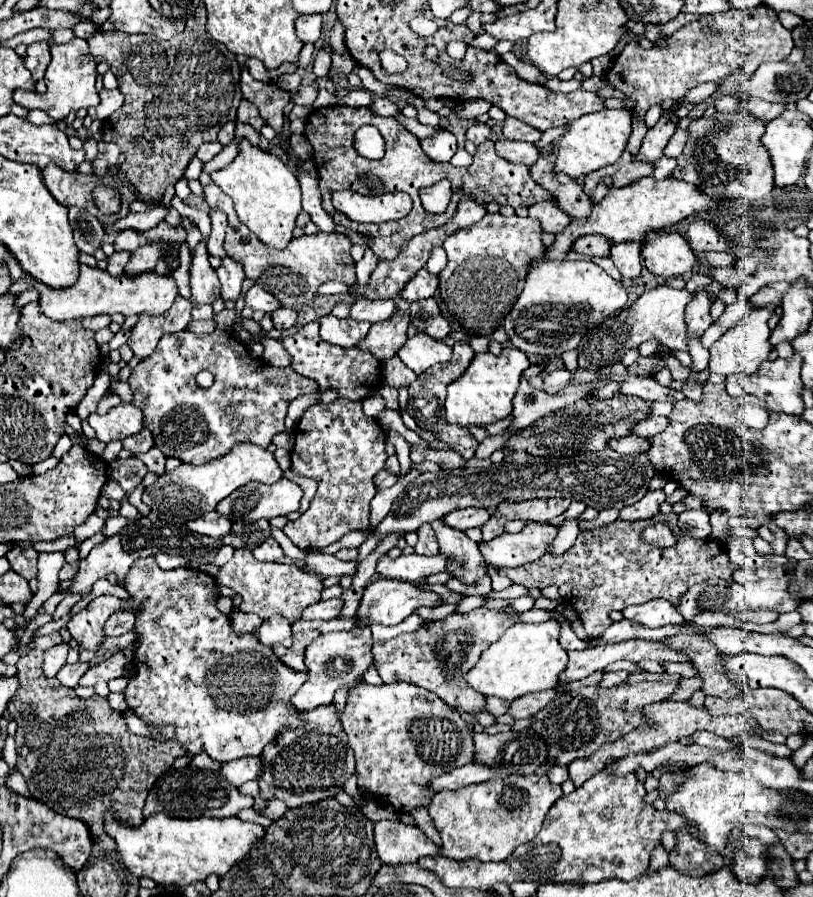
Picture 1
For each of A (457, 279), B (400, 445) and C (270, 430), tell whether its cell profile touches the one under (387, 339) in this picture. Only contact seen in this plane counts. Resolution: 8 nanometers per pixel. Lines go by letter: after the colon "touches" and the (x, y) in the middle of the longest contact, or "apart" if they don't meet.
A: apart
B: apart
C: apart

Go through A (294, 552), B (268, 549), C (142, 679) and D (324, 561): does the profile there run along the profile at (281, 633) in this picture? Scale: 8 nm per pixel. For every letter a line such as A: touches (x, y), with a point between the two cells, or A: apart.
A: apart
B: apart
C: touches (261, 641)
D: apart

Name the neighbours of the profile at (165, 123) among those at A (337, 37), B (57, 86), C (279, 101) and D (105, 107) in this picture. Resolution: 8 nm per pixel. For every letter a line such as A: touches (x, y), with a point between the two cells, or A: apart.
A: apart
B: touches (90, 52)
C: touches (239, 84)
D: touches (117, 109)

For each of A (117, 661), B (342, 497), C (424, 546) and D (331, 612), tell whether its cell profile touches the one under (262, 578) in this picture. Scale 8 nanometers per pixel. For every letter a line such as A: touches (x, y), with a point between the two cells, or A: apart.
A: apart
B: apart
C: apart
D: touches (306, 607)

